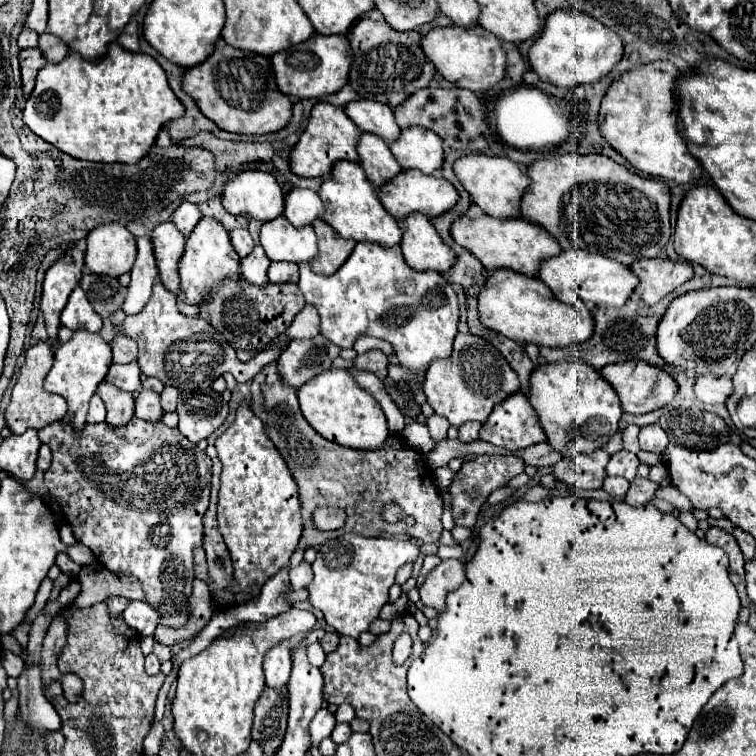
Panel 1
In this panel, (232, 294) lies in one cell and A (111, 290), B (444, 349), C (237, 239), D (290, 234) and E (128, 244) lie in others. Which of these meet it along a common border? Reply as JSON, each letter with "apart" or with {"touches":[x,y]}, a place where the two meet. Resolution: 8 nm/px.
{"A":"apart","B":{"touches":[301,292]},"C":"apart","D":"apart","E":"apart"}

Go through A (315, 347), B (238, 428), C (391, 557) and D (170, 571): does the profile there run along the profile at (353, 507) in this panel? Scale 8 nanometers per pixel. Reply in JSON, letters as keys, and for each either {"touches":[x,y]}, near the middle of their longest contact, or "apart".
{"A":{"touches":[283,378]},"B":{"touches":[286,464]},"C":{"touches":[347,532]},"D":"apart"}

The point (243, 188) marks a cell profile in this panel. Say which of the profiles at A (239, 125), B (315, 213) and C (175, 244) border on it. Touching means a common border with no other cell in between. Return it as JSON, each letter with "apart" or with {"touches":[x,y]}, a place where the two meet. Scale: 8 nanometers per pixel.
{"A":"apart","B":{"touches":[284,204]},"C":"apart"}

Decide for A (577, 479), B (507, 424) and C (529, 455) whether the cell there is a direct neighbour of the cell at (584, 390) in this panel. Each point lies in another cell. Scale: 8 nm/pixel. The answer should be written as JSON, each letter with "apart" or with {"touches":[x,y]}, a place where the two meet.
{"A":{"touches":[584,453]},"B":{"touches":[538,418]},"C":{"touches":[554,449]}}

